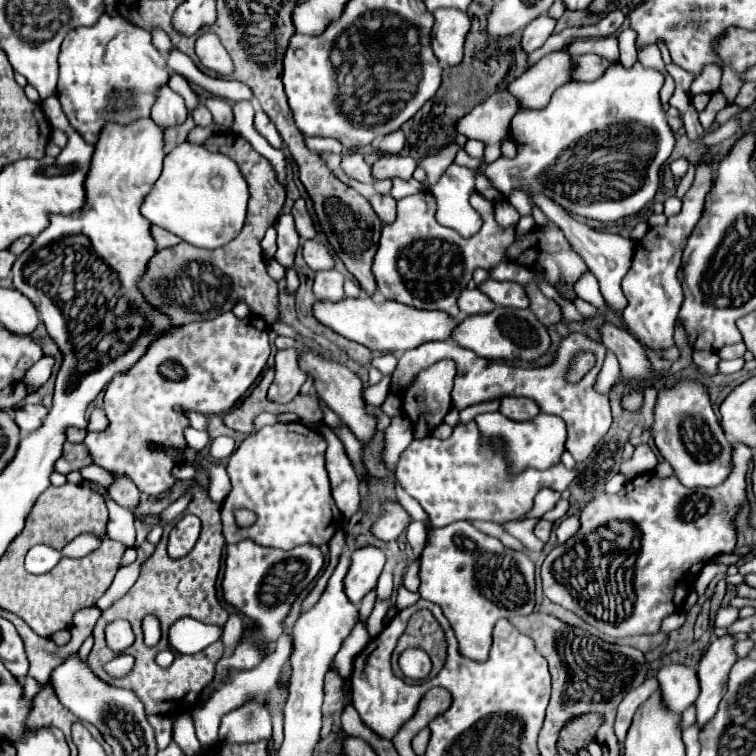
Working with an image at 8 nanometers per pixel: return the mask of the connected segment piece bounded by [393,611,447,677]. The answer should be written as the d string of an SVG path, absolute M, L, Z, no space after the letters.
M417 611L411 615L409 627L401 635L401 639L393 651L393 669L399 669L397 659L409 647L419 647L419 649L427 651L427 655L433 661L433 671L431 671L433 677L445 665L445 657L447 657L445 633L443 633L441 625L437 623L437 619L431 615L431 611Z

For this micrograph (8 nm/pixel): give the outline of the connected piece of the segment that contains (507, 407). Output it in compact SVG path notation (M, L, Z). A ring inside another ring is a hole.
M505 397L501 399L499 411L513 421L529 421L539 415L539 405L527 397Z

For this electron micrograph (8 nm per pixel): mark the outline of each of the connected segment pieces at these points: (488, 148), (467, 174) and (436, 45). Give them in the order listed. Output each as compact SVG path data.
M507 89L495 91L485 103L459 119L457 133L463 133L467 139L483 141L485 163L493 163L501 155L501 141L509 133L509 123L519 107L517 97L509 95Z
M453 163L443 173L439 183L429 187L433 197L437 199L437 221L465 237L475 235L482 226L480 215L469 202L471 193L477 191L475 175L477 171Z
M437 9L431 33L433 53L441 65L461 63L461 47L469 31L469 17L459 9Z

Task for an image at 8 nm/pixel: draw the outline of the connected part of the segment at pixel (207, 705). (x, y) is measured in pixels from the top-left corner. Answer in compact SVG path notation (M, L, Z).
M285 633L285 635L281 635L277 639L275 647L263 659L263 663L259 663L255 669L241 671L241 673L233 675L231 681L223 689L215 691L207 701L197 703L197 707L193 707L189 711L189 715L191 715L193 723L195 723L195 729L197 729L197 739L201 741L201 745L213 745L213 743L217 743L217 731L219 731L221 715L225 711L231 711L233 707L241 707L241 703L245 703L247 699L257 699L257 695L267 695L275 687L275 683L277 683L277 679L281 675L283 665L291 659L291 653L293 653L293 635L291 633Z

